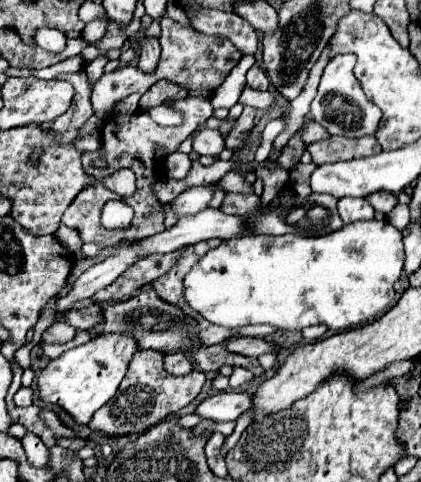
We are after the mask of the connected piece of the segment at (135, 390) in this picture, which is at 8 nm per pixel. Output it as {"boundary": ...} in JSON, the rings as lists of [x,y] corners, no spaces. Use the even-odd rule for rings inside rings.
{"boundary":[[[138,350],[127,369],[125,379],[121,381],[115,397],[111,397],[99,411],[95,411],[89,427],[99,437],[121,437],[141,433],[171,413],[177,413],[185,405],[189,405],[201,391],[206,375],[202,371],[193,370],[186,376],[169,375],[163,367],[165,353],[157,350]]]}

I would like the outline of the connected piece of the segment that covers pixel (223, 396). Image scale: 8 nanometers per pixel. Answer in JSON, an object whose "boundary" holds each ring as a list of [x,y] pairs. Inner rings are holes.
{"boundary":[[[223,391],[217,393],[209,399],[205,399],[199,407],[197,413],[203,419],[213,419],[213,421],[237,421],[241,413],[251,409],[251,393],[247,391]]]}

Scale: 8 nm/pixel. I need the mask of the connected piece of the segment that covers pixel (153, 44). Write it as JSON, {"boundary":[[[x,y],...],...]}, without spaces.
{"boundary":[[[141,37],[139,39],[139,63],[137,67],[145,73],[153,73],[159,61],[159,39],[157,37]]]}

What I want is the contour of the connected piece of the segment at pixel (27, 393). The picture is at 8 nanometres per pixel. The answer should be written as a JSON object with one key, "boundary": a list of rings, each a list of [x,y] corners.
{"boundary":[[[21,387],[15,397],[13,397],[13,403],[17,407],[29,407],[33,403],[33,389],[31,387]]]}

